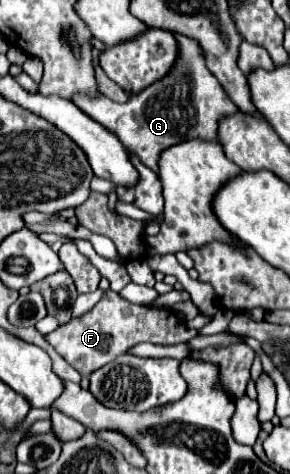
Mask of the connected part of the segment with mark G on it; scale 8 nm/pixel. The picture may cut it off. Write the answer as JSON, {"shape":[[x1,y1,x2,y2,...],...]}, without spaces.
{"shape":[[175,33,177,39,177,61,169,69,169,73,157,83,145,87,141,93,133,95,127,103,115,103,105,95,85,95,75,93,73,103,85,111,93,121,101,123,107,131,115,133,119,141,129,149,137,151,139,159,153,171,157,171,157,159,161,151,171,145,189,141,189,139,205,139,217,141,217,127,221,117,237,111,235,103,225,93,223,85,205,65,205,53,197,39,189,39,185,35]]}

